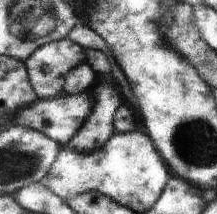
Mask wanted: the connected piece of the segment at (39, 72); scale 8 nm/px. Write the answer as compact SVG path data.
M67 38L43 46L25 63L37 95L54 98L65 93L68 75L86 61L86 49Z

